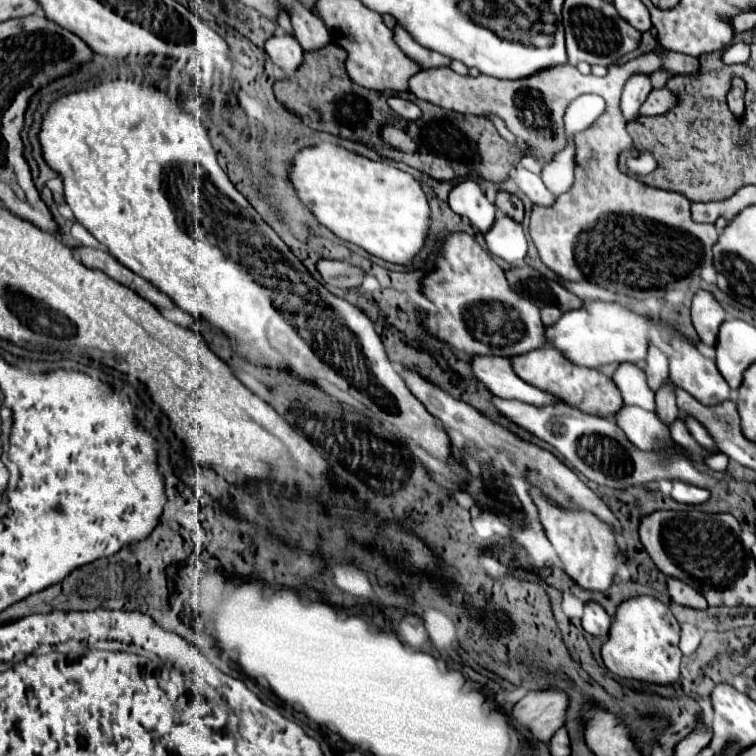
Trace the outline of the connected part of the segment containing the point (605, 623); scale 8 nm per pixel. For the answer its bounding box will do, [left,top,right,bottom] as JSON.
[582,602,610,636]

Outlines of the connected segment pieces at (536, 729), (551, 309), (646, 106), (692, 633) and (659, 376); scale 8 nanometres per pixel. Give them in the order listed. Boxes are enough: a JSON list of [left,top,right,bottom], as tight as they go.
[[512,688,568,742],[542,306,564,326],[640,88,676,116],[680,624,700,656],[646,346,669,390]]

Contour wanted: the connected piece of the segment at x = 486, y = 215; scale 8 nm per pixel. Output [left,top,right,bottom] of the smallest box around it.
[450,180,496,234]

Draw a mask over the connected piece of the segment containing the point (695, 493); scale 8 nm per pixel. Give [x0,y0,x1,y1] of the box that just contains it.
[670,480,710,504]

